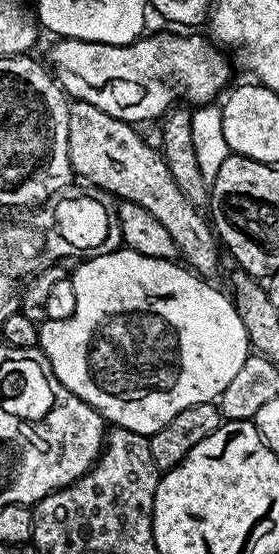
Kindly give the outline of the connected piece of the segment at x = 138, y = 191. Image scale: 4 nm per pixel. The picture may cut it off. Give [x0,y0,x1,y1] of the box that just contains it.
[67,100,222,278]

